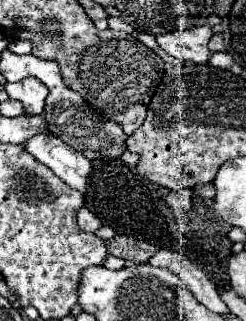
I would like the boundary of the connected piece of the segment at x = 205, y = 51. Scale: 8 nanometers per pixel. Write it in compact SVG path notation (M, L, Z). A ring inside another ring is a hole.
M209 24L197 26L185 32L169 32L157 36L159 46L179 58L179 60L193 60L195 64L207 64L211 50L209 50L209 40L213 36L213 28Z

